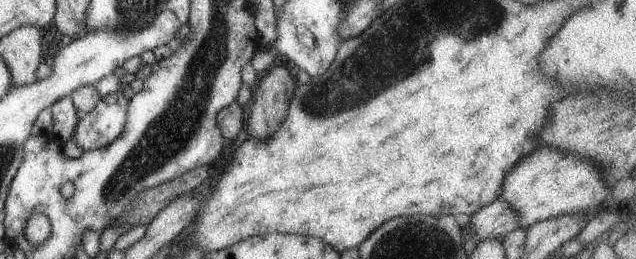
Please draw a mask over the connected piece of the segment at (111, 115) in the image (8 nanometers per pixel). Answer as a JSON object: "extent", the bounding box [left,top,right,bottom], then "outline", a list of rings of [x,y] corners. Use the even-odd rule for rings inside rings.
{"extent":[74,92,128,151],"outline":[[[122,92],[101,97],[92,111],[76,125],[74,140],[83,151],[102,149],[124,131],[128,103]]]}

